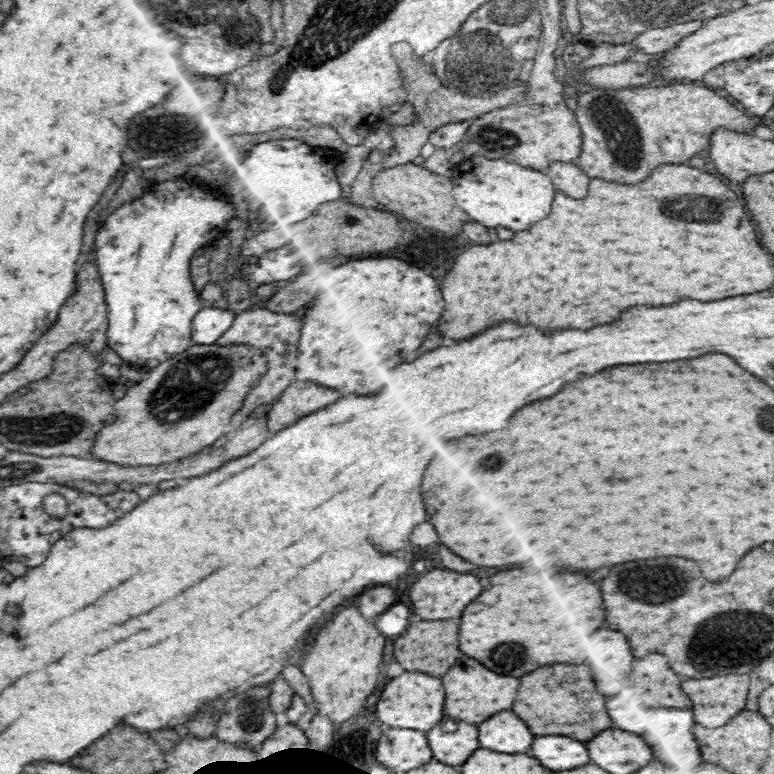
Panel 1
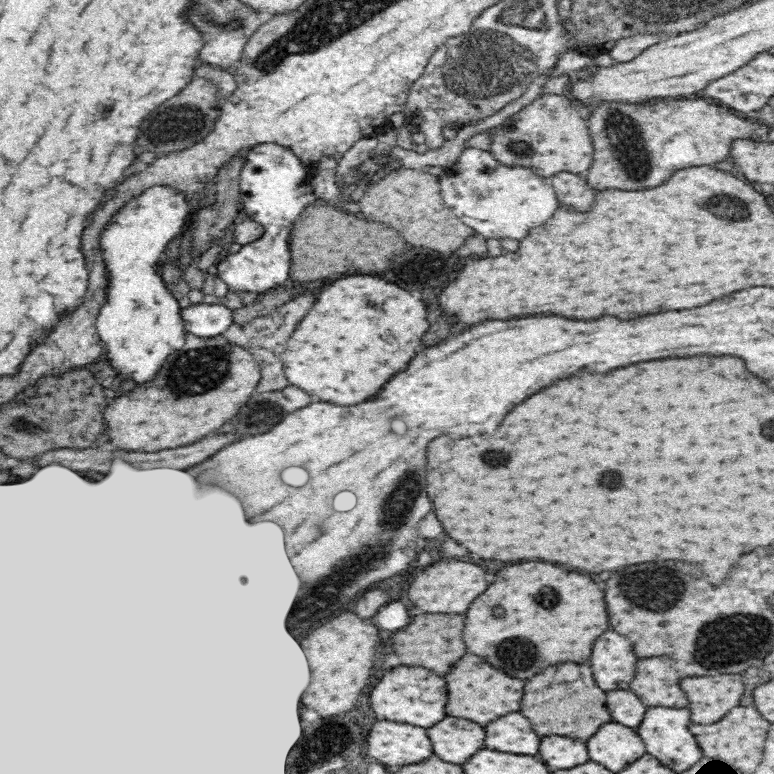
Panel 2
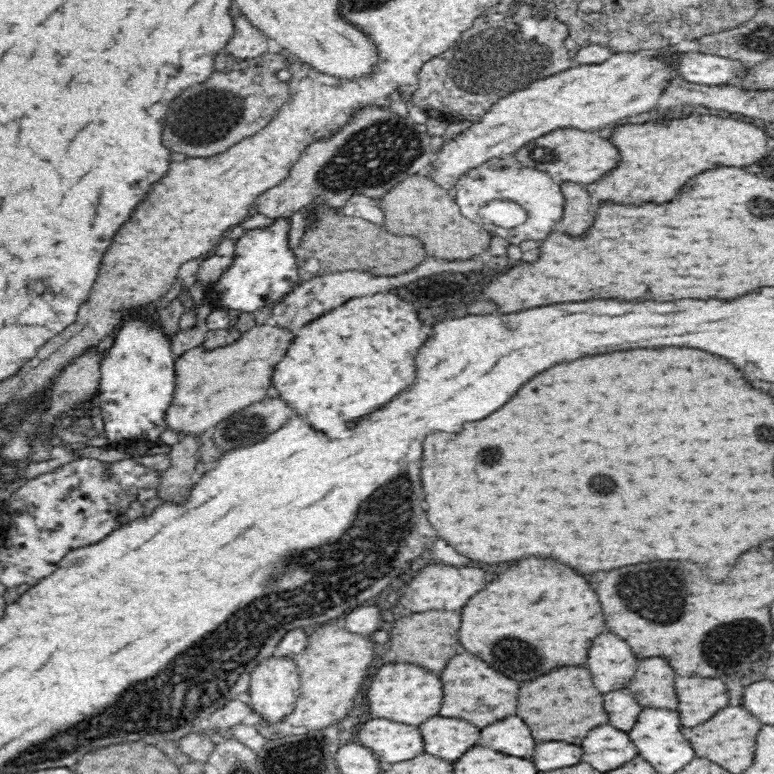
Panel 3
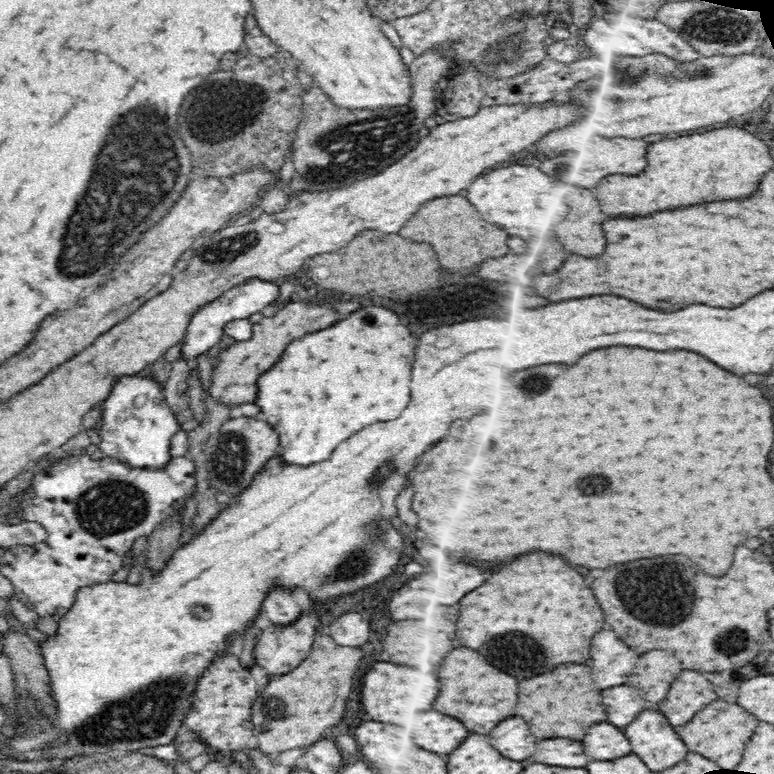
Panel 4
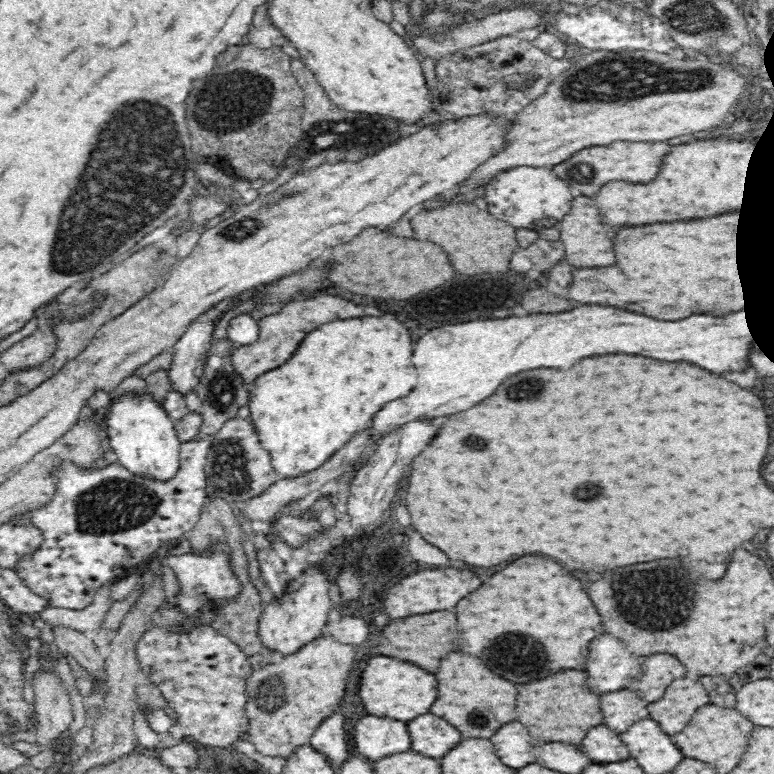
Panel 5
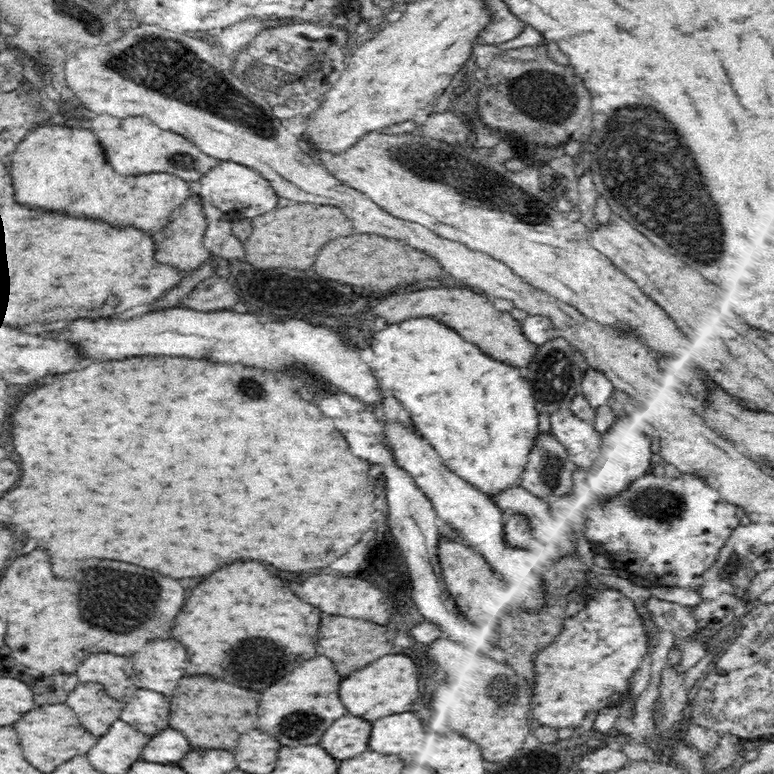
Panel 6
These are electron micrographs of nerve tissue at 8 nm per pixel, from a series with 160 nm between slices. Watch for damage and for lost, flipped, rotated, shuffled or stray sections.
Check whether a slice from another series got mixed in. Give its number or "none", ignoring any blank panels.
none

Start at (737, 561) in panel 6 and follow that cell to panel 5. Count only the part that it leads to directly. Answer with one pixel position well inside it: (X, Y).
(7, 546)

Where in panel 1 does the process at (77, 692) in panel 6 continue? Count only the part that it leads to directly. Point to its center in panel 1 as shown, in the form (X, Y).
(716, 700)

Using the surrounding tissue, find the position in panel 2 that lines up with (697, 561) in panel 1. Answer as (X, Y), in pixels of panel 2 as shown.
(694, 565)

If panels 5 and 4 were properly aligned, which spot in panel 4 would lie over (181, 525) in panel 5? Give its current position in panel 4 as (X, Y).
(180, 529)

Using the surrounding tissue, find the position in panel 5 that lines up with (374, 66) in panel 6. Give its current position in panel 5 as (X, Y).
(397, 65)

